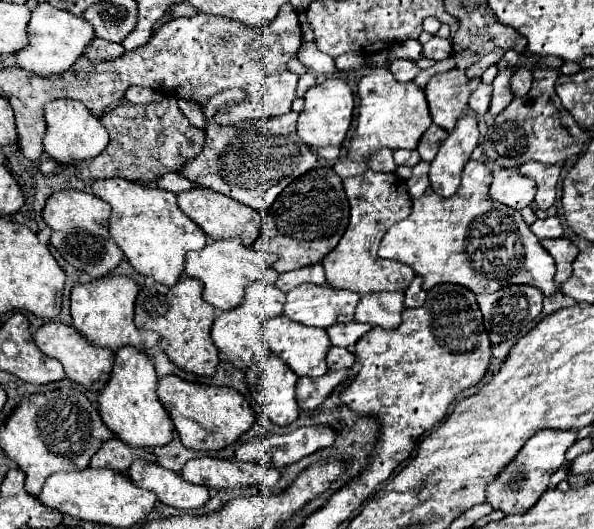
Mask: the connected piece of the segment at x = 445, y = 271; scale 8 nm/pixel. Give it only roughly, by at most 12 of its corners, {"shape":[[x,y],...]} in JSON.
{"shape":[[469,161],[453,197],[413,201],[379,257],[423,289],[525,283],[557,291],[555,261]]}

